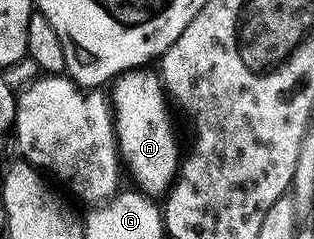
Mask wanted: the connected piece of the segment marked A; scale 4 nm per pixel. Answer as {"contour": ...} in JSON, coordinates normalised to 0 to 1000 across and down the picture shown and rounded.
{"contour":[[[481,289],[414,293],[366,331],[354,364],[354,423],[363,431],[369,502],[369,590],[382,619],[392,690],[420,724],[443,791],[475,820],[532,816],[545,799],[561,732],[580,690],[580,628],[561,598],[548,548],[548,494],[535,481],[541,414],[522,372],[506,305],[481,310]]]}

